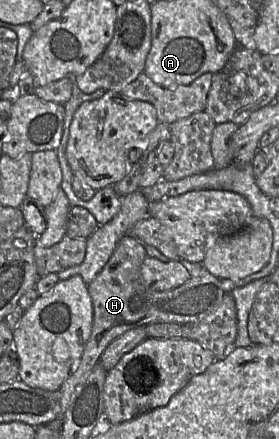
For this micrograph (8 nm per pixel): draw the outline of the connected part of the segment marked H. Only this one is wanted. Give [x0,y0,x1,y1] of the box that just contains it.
[59,235,225,420]

